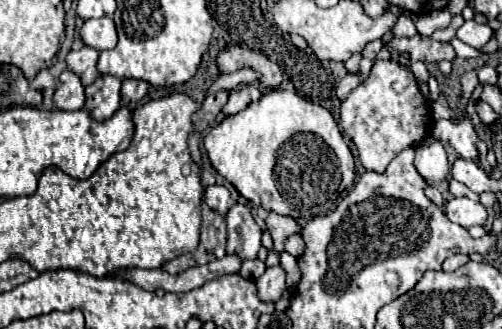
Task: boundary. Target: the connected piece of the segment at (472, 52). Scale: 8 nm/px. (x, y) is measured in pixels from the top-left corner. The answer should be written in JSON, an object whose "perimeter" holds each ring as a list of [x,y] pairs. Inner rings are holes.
{"perimeter":[[[454,37],[450,41],[450,44],[455,49],[455,53],[456,53],[457,57],[472,58],[472,57],[478,57],[478,56],[483,54],[479,50],[477,50],[477,49],[463,43],[457,37]]]}

